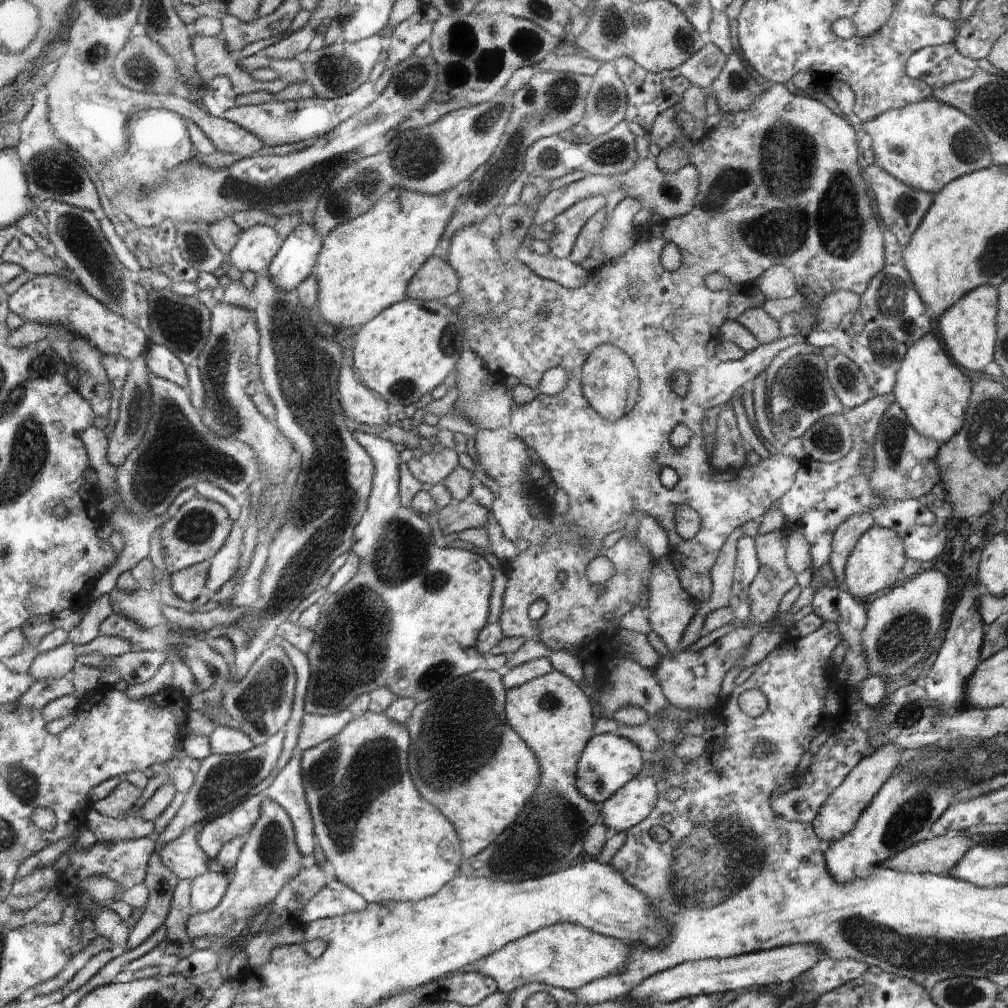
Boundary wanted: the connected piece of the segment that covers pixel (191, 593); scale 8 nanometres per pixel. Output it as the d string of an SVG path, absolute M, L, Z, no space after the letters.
M211 560L176 572L171 576L173 592L180 599L195 602L206 589L208 580L210 580L212 566L213 562Z

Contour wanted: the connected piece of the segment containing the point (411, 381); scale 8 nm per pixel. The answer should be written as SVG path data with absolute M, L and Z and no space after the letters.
M406 297L404 301L385 309L362 327L356 335L352 354L363 384L382 396L388 405L404 408L415 405L426 392L433 392L438 384L444 382L444 378L448 378L455 371L461 358L460 352L466 349L465 342L464 318L457 309L448 308L443 300L424 302L423 299Z

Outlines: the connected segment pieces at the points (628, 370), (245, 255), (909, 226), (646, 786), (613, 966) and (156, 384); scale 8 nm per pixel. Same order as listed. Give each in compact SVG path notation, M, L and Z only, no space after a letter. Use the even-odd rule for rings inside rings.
M599 344L589 354L582 369L582 390L588 406L608 422L617 422L626 416L626 398L637 370L624 350L613 344Z
M257 225L249 230L240 232L238 244L236 244L229 257L230 264L241 273L250 271L254 272L257 278L264 277L282 247L283 239L280 238L274 228L265 225Z
M875 164L869 165L865 170L869 186L873 191L873 198L876 198L881 221L885 223L887 229L894 233L900 246L905 248L914 237L915 231L922 225L928 210L931 209L934 196L908 186L907 183L896 179L894 175L887 174L882 167Z
M652 776L632 778L614 796L602 803L603 824L611 832L624 832L650 816L659 800Z
M556 923L509 942L502 949L467 964L466 969L460 972L476 972L484 978L492 977L499 991L505 995L532 983L574 992L590 981L621 971L627 965L630 954L631 947L625 941L597 933L576 923Z
M149 372L149 384L152 386L152 420L142 445L128 458L128 461L122 467L116 467L109 462L110 448L112 437L108 436L106 430L93 427L83 433L84 443L87 444L89 454L91 455L92 465L98 472L98 491L102 495L99 509L104 513L105 521L109 521L114 529L125 537L127 546L114 566L110 566L110 570L101 577L96 587L91 591L91 598L98 599L106 594L112 594L117 590L120 578L131 571L140 587L146 592L156 593L154 586L154 570L156 567L152 564L152 560L147 558L150 556L150 541L152 535L160 526L162 526L172 504L176 502L176 498L190 488L194 488L200 482L212 482L220 488L224 488L232 497L242 499L247 493L247 489L252 480L259 480L259 474L263 474L263 470L258 466L256 460L256 451L236 438L226 438L226 436L218 436L212 426L208 422L204 422L204 414L198 408L192 406L192 396L188 388L182 388L180 384L160 378L154 372Z

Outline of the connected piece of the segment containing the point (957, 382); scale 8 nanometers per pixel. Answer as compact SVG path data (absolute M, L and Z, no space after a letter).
M934 329L919 340L912 350L908 350L908 358L904 358L904 366L899 368L900 382L895 382L892 394L918 434L946 443L963 429L966 422L964 414L970 407L970 390L974 388L970 388L968 376L946 356L944 348L934 336Z

